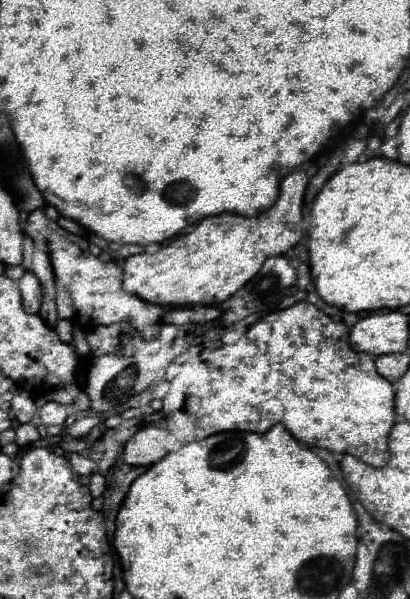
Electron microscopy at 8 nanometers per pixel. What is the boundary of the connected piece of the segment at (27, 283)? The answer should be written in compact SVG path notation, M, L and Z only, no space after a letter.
M24 273L24 277L18 281L18 289L22 295L22 305L28 313L38 313L40 309L40 283L32 273Z

